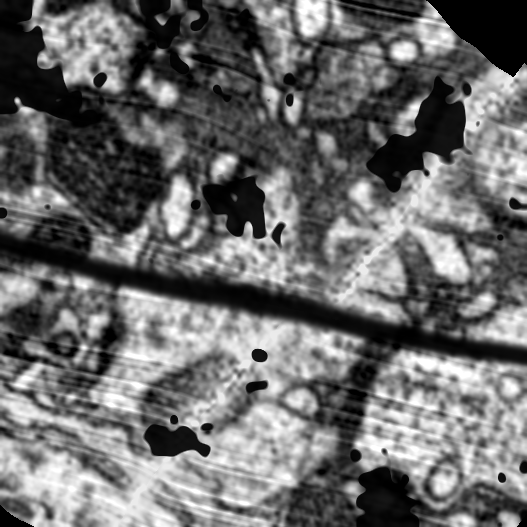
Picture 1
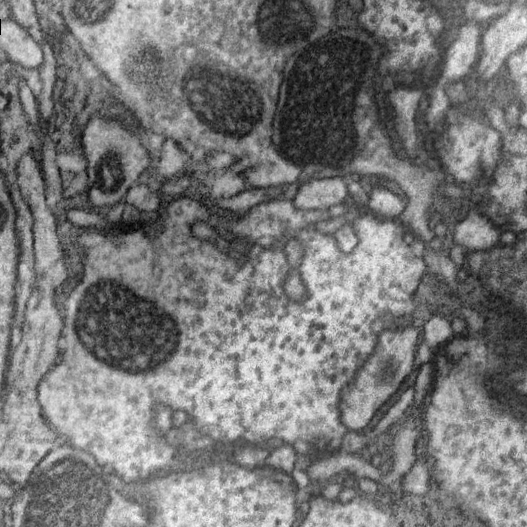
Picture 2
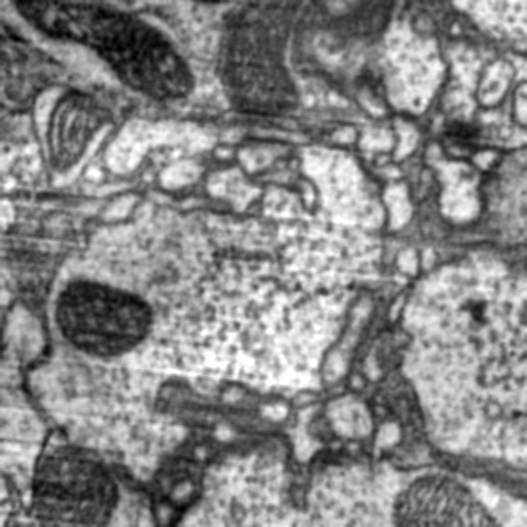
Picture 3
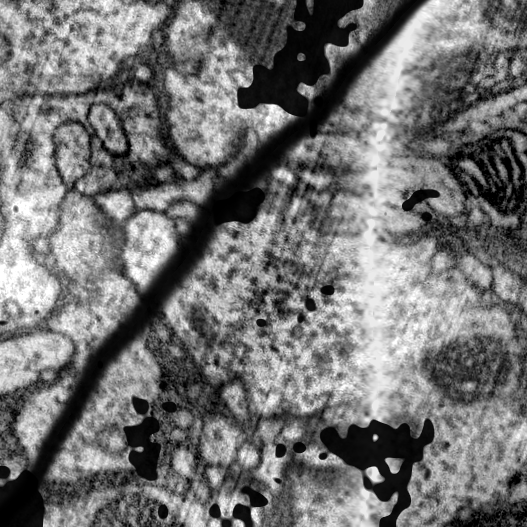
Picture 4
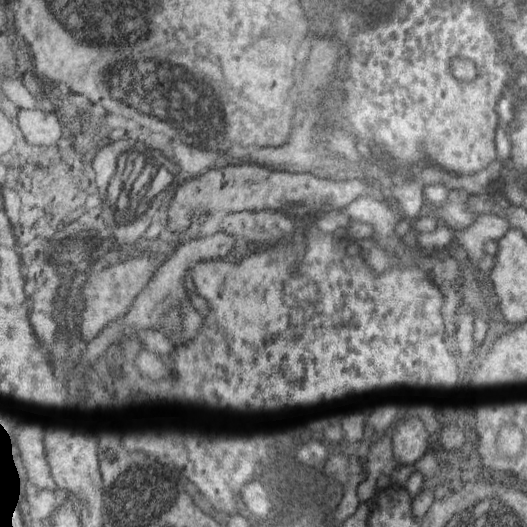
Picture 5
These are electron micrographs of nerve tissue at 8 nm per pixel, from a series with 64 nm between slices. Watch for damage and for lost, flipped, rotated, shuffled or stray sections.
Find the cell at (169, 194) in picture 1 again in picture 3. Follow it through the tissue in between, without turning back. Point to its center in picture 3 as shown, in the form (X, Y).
(256, 157)

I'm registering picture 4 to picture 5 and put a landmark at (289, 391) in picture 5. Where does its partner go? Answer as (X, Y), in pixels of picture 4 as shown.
(341, 332)

